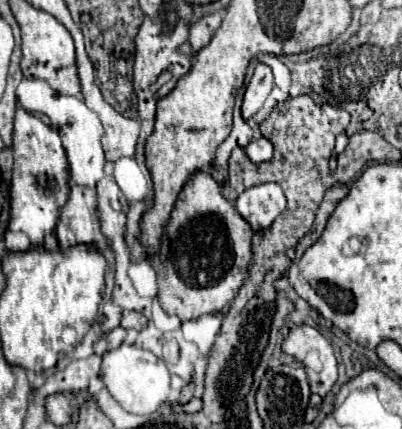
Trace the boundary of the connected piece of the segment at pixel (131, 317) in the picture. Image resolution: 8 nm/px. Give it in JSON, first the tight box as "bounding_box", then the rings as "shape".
{"bounding_box":[120,311,148,329],"shape":[[[124,311],[122,321],[120,321],[120,325],[124,329],[142,329],[146,323],[148,323],[148,319],[138,311]]]}

